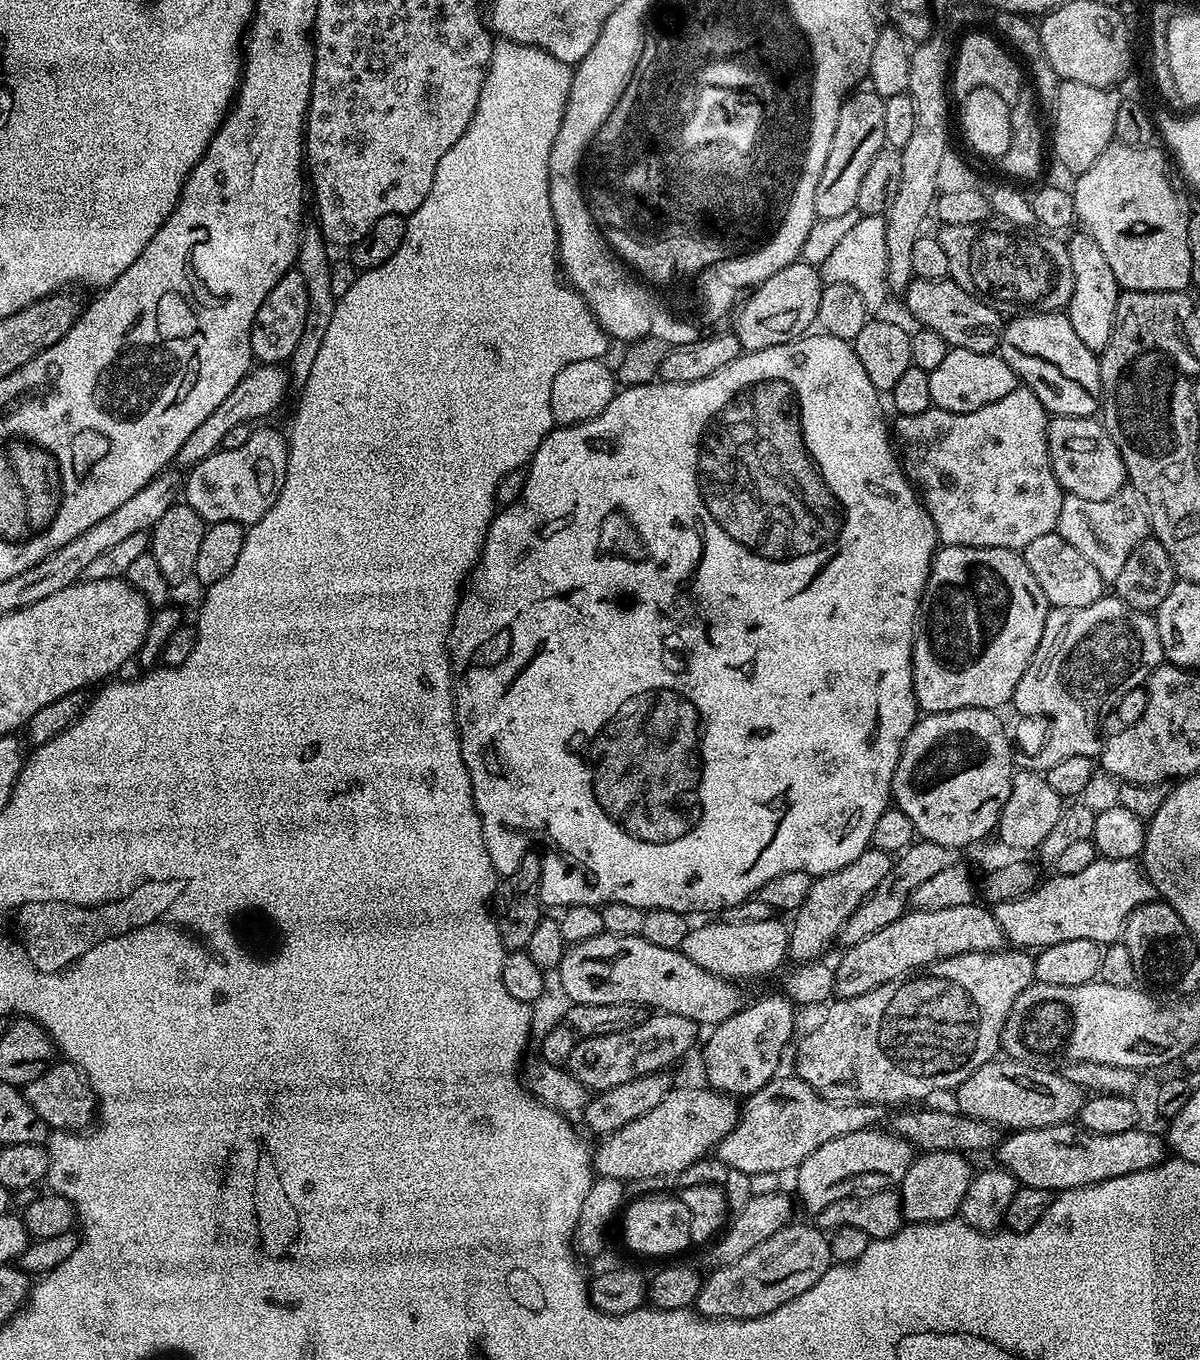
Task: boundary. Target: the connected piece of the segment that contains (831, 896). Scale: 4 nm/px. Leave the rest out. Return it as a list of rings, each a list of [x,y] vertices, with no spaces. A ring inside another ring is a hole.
[[[871,846],[865,852],[858,854],[850,866],[842,866],[842,870],[834,870],[825,876],[817,876],[810,886],[810,894],[806,902],[791,917],[788,933],[788,956],[796,962],[819,960],[824,951],[839,937],[842,926],[870,898],[876,893],[878,882],[886,878],[892,869],[893,857],[889,853]]]

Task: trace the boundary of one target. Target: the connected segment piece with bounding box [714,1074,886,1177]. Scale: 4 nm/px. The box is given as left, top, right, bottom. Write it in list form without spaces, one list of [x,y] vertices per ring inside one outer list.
[[[784,1075],[773,1076],[766,1086],[743,1101],[734,1130],[730,1130],[730,1134],[726,1134],[726,1138],[722,1138],[722,1142],[714,1149],[715,1155],[720,1155],[725,1169],[733,1168],[751,1177],[771,1172],[791,1173],[799,1168],[803,1160],[810,1158],[810,1154],[814,1154],[822,1142],[830,1142],[830,1138],[838,1138],[842,1134],[854,1134],[854,1130],[877,1127],[886,1112],[883,1104],[842,1104],[839,1100],[827,1100],[825,1096],[819,1096],[801,1076]]]

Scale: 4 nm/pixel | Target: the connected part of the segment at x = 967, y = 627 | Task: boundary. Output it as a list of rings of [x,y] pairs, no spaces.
[[[944,546],[932,558],[932,569],[920,599],[920,611],[916,614],[916,633],[912,635],[912,685],[916,695],[916,707],[921,713],[953,712],[963,708],[991,708],[1000,710],[1012,699],[1014,690],[1028,668],[1029,662],[1038,650],[1038,642],[1042,642],[1042,630],[1046,630],[1046,618],[1050,605],[1046,594],[1042,594],[1042,586],[1034,574],[1030,574],[1030,566],[1026,566],[1023,555],[1011,548],[967,548],[966,546]]]

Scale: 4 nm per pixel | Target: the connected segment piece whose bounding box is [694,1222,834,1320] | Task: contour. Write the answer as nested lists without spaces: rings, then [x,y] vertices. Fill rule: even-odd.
[[[790,1222],[782,1230],[770,1234],[762,1246],[754,1246],[754,1250],[738,1258],[738,1262],[716,1268],[713,1276],[701,1283],[695,1311],[712,1320],[749,1320],[770,1314],[770,1310],[778,1310],[778,1306],[786,1306],[798,1298],[798,1294],[806,1294],[834,1261],[829,1237],[811,1223],[796,1223]]]

